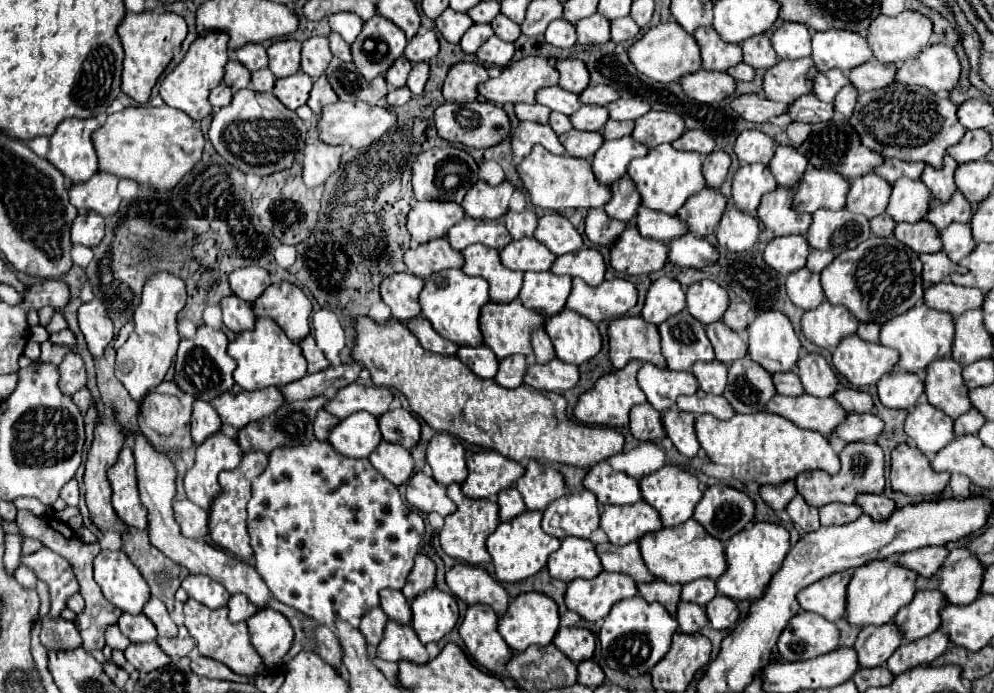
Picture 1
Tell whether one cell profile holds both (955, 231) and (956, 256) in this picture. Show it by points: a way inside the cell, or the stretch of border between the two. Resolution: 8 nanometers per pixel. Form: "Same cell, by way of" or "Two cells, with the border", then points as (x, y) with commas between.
Same cell, by way of (965, 244)

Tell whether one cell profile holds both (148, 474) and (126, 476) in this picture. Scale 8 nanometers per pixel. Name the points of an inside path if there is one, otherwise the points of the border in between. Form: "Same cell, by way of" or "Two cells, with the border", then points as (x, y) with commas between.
Two cells, with the border (133, 449), (134, 459), (136, 462), (139, 494), (143, 506), (145, 506), (145, 508), (147, 508), (148, 510), (148, 528)

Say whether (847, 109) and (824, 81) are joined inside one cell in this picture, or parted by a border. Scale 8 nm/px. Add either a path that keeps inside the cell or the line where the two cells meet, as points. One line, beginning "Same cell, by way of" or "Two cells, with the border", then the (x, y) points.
Two cells, with the border (834, 103), (837, 94), (847, 84), (850, 83)

